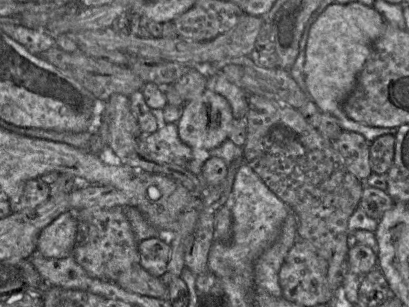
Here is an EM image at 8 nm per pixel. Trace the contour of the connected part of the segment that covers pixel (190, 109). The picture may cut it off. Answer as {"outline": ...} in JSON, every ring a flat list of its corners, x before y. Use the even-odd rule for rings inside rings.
{"outline":[[206,89,183,108,176,125,181,141,202,154,228,139,233,120,226,98]]}

